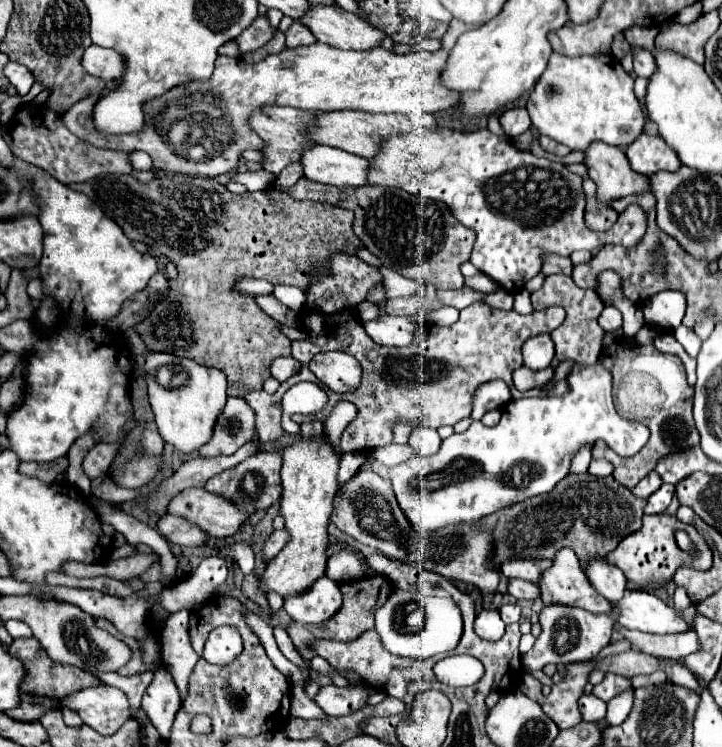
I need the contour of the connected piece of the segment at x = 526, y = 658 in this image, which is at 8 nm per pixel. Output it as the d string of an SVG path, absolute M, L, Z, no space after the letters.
M549 605L541 611L539 623L543 627L537 643L531 651L523 655L523 667L527 671L539 671L549 663L577 663L589 661L597 657L597 653L609 645L613 633L613 621L619 616L619 610L614 608L609 615L593 615L583 609L563 607L563 605Z

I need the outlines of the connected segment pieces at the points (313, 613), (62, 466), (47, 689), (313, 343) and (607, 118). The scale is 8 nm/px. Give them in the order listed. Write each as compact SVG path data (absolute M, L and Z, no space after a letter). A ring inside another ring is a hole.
M321 577L309 591L285 599L285 611L299 623L323 623L341 609L343 597L339 585L329 577Z
M67 457L55 459L51 463L21 463L19 473L27 475L27 477L37 477L37 479L47 481L47 483L53 483L59 473L67 471L67 465L69 465Z
M31 637L31 639L13 639L13 643L9 645L9 653L17 659L23 661L25 665L25 681L21 685L23 693L29 693L29 695L43 695L43 697L51 697L51 699L63 699L63 697L69 697L69 693L75 693L75 691L81 691L81 689L87 689L87 687L97 687L101 685L101 681L85 671L81 671L79 667L71 667L71 665L61 665L61 663L55 663L51 661L51 657L45 653L45 649L41 647L41 643Z
M483 301L469 305L467 309L461 311L459 321L449 325L449 327L439 327L439 325L423 325L419 327L415 339L407 347L383 347L377 345L363 329L363 325L357 321L353 311L343 311L335 315L323 315L323 313L313 313L305 311L301 315L303 319L303 331L307 331L309 339L305 341L293 341L291 345L291 355L301 364L299 373L295 373L289 381L281 383L279 391L269 395L265 391L253 391L247 393L243 399L249 403L249 407L255 411L255 429L259 435L259 441L263 443L275 443L281 435L281 399L285 391L301 381L311 381L317 387L321 387L329 401L327 405L313 415L293 415L295 423L305 423L312 420L325 421L329 409L335 407L337 401L347 399L357 405L357 417L353 423L347 425L347 429L341 435L341 449L343 453L351 451L369 451L383 447L391 443L393 439L393 425L399 419L411 421L415 427L431 427L439 429L441 425L455 425L457 421L465 419L471 415L471 399L473 393L479 385L493 381L493 379L503 379L511 393L513 399L519 399L523 395L535 397L545 395L544 386L531 389L527 393L521 393L515 389L511 381L511 373L523 365L521 357L521 345L539 333L551 333L557 329L565 319L565 311L561 307L547 307L543 311L533 311L529 315L519 315L517 311L501 311L485 305ZM325 351L343 351L353 355L361 367L363 367L363 377L361 385L347 395L335 393L327 389L325 385L319 383L315 375L309 371L309 361L317 353Z
M553 53L545 73L529 95L527 111L541 135L573 151L585 151L593 141L627 147L641 135L645 125L643 109L633 93L631 75L609 55L565 57Z

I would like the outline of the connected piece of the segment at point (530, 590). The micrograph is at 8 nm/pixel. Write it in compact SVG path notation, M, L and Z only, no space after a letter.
M511 579L509 581L509 593L519 601L535 601L541 597L541 591L531 581L523 579Z

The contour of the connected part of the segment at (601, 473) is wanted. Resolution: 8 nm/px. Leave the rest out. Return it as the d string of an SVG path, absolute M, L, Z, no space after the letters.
M593 459L591 467L589 467L589 473L595 475L595 477L607 477L607 475L613 473L613 465L605 459Z

